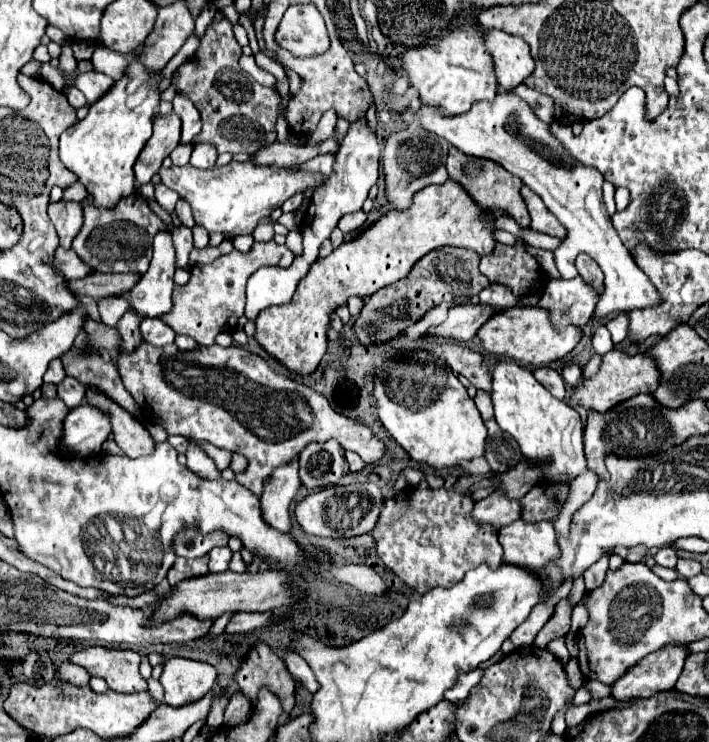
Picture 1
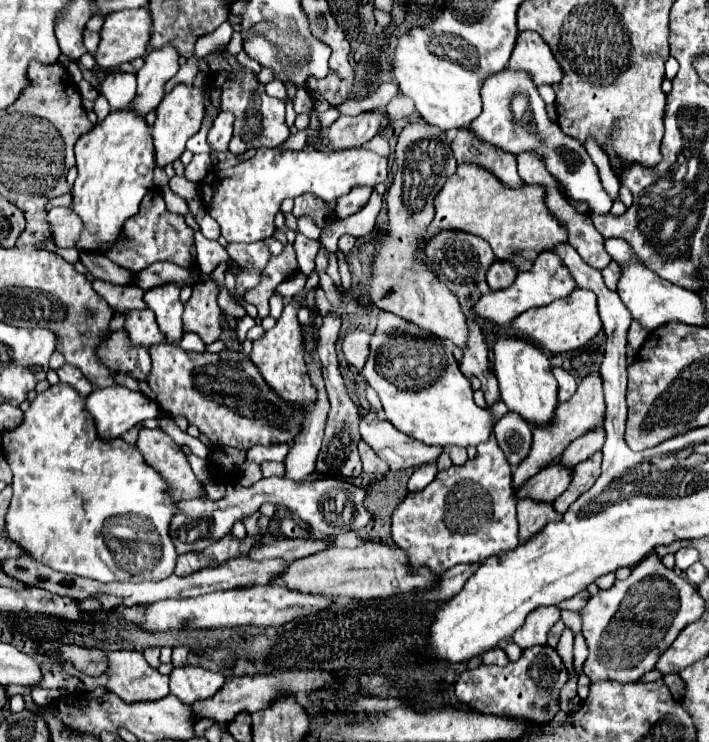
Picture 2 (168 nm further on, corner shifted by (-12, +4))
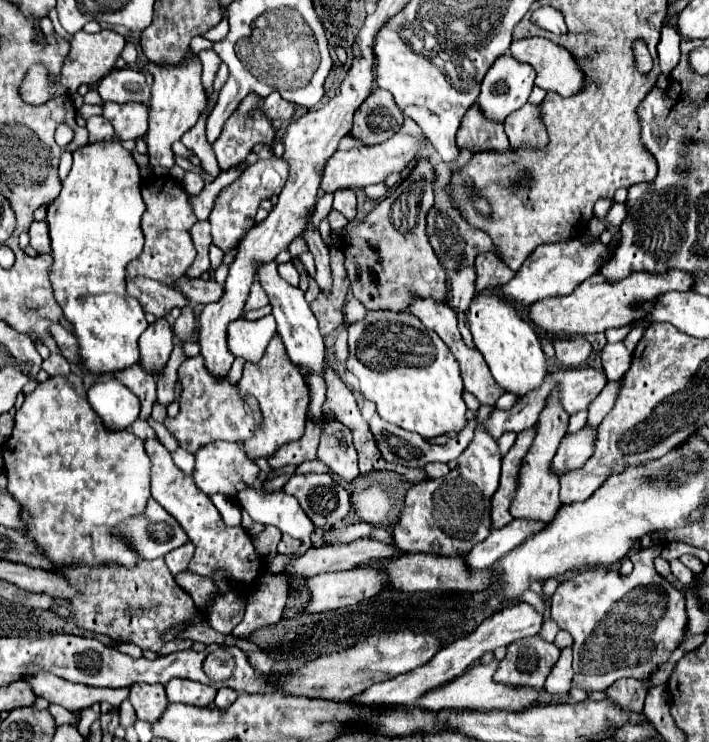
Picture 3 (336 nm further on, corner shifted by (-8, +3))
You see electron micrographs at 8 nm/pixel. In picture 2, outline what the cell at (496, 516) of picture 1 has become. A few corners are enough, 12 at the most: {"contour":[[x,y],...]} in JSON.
{"contour":[[542,468],[520,498],[552,502],[568,488],[572,468]]}

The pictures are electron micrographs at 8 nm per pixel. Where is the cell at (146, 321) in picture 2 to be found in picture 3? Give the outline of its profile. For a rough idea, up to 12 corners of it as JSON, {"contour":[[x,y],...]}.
{"contour":[[122,141],[74,151],[48,207],[52,287],[84,367],[140,359],[142,253]]}

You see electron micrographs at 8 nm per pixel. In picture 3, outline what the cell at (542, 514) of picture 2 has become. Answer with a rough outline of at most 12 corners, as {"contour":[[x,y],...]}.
{"contour":[[554,389],[524,457],[514,519],[552,523],[562,503],[550,461],[568,413]]}

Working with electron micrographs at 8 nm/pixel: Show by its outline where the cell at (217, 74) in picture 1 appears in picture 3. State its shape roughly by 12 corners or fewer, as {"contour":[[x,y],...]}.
{"contour":[[250,93],[212,147],[222,171],[274,143],[262,97]]}

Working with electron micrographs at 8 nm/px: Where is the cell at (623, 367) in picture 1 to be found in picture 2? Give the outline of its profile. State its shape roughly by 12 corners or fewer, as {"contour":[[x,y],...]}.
{"contour":[[598,372],[580,382],[552,422],[532,428],[514,490],[554,462],[574,438],[604,424]]}

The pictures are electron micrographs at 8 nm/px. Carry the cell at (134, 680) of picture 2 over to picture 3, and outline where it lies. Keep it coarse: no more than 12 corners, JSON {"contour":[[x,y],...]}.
{"contour":[[130,685],[138,719],[154,723],[168,699],[164,685]]}

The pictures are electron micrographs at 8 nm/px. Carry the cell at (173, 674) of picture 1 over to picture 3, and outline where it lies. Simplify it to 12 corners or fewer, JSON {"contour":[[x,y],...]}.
{"contour":[[176,677],[168,681],[172,703],[208,707],[216,697],[210,685]]}

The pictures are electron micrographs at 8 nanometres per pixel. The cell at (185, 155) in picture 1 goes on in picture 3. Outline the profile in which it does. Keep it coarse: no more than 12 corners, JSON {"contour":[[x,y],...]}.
{"contour":[[186,171],[182,187],[188,193],[200,193],[204,181],[198,173]]}

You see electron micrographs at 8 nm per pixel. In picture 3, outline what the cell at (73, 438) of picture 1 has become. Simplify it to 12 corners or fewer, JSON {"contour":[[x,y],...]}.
{"contour":[[116,379],[94,383],[88,401],[108,431],[140,415],[138,397]]}

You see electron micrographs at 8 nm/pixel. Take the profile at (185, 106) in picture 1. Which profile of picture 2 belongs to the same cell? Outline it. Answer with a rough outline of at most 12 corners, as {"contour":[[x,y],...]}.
{"contour":[[204,118],[202,130],[188,140],[188,150],[194,154],[210,154],[206,142],[208,128],[212,122]]}

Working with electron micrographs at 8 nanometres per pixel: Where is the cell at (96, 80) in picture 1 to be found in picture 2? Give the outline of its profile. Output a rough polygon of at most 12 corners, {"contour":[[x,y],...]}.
{"contour":[[106,74],[102,96],[114,112],[128,108],[136,94],[136,76]]}

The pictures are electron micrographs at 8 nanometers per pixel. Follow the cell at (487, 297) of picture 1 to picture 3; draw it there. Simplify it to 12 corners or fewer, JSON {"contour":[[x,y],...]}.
{"contour":[[480,253],[478,291],[496,291],[514,277],[494,253]]}

